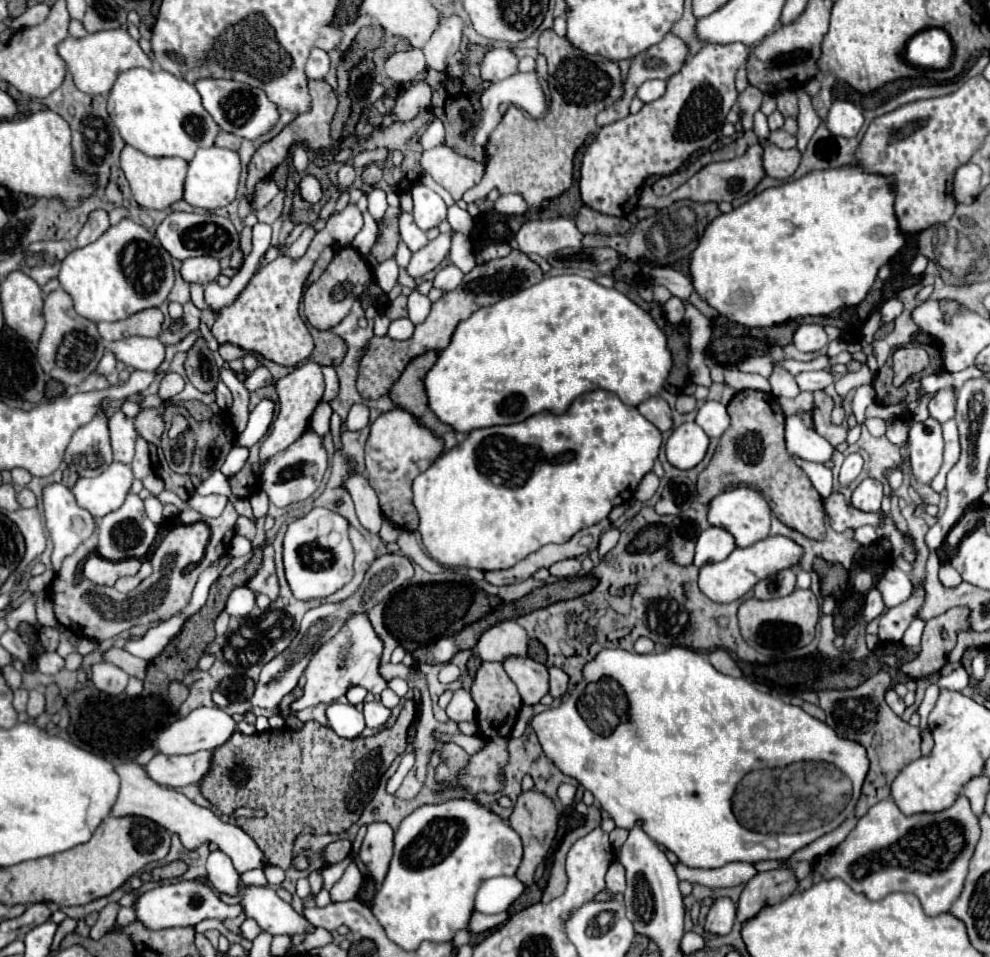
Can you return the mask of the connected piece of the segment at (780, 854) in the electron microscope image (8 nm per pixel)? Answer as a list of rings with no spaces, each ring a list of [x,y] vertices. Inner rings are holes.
[[[670,647],[664,653],[646,655],[630,653],[624,649],[602,649],[594,663],[596,667],[600,667],[600,671],[596,671],[598,675],[620,677],[622,689],[626,689],[626,693],[622,693],[622,689],[618,689],[614,681],[590,685],[590,689],[582,693],[588,685],[588,681],[582,681],[574,689],[574,693],[568,695],[566,701],[562,701],[558,707],[550,707],[534,715],[530,725],[538,735],[544,753],[562,769],[562,773],[578,779],[584,789],[592,791],[596,801],[606,813],[610,813],[618,827],[632,829],[638,821],[642,821],[642,831],[650,839],[672,851],[684,865],[716,869],[732,861],[758,863],[766,859],[788,859],[792,853],[810,845],[824,833],[836,829],[844,819],[853,815],[870,767],[866,749],[856,741],[838,737],[838,733],[834,733],[826,723],[808,715],[804,709],[788,705],[776,695],[758,691],[744,677],[734,679],[716,671],[700,653],[684,647]],[[626,697],[630,701],[630,707],[636,709],[636,729],[616,729],[618,725],[622,725]],[[798,761],[826,761],[836,765],[844,775],[852,779],[854,799],[850,801],[846,811],[830,821],[830,825],[822,825],[806,833],[762,834],[744,829],[732,813],[732,797],[736,793],[738,781],[744,779],[750,771],[764,767],[786,767]]]

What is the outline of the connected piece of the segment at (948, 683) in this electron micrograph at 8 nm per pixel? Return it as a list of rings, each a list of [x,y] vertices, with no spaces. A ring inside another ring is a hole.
[[[958,667],[956,671],[948,673],[948,675],[940,675],[938,679],[938,687],[940,689],[950,689],[950,691],[962,691],[964,687],[968,687],[968,671],[964,667]]]

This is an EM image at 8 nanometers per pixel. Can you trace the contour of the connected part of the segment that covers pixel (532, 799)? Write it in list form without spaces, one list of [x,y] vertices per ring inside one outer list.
[[[522,791],[516,805],[514,805],[514,811],[510,815],[510,825],[514,827],[514,831],[522,837],[522,843],[524,843],[524,859],[522,859],[522,865],[520,869],[516,871],[516,877],[524,883],[524,885],[530,885],[532,883],[532,877],[534,877],[534,871],[536,867],[542,863],[542,859],[546,857],[554,837],[556,837],[556,831],[558,831],[558,819],[560,819],[560,811],[556,809],[554,801],[540,793],[540,791]]]

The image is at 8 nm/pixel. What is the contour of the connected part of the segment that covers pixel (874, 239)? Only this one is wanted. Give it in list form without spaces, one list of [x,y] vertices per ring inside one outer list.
[[[840,165],[832,169],[822,169],[808,173],[796,181],[788,181],[780,187],[766,189],[758,193],[754,199],[748,203],[740,205],[738,209],[730,213],[718,215],[704,231],[704,235],[698,241],[698,247],[690,255],[690,277],[694,289],[700,293],[700,297],[710,303],[718,313],[726,315],[730,321],[736,321],[746,327],[772,327],[796,317],[806,317],[806,315],[830,315],[832,311],[840,307],[854,307],[860,305],[868,291],[872,289],[878,269],[888,263],[902,247],[904,247],[904,233],[898,229],[898,217],[894,217],[894,177],[882,177],[878,173],[866,173],[858,165]]]

